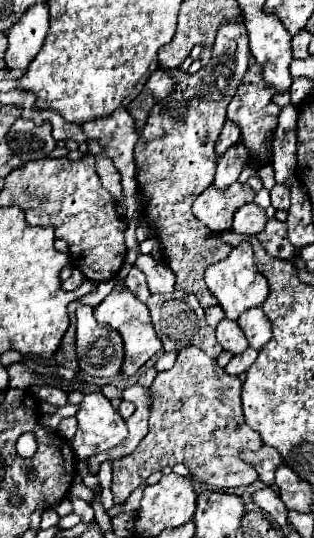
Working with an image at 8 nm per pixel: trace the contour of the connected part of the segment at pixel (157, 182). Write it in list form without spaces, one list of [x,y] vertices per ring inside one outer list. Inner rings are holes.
[[[236,18],[220,24],[212,46],[216,64],[202,66],[196,74],[170,70],[178,80],[178,88],[150,110],[150,120],[136,144],[136,180],[140,194],[146,196],[144,218],[150,228],[156,228],[158,240],[164,246],[164,260],[176,274],[176,288],[194,294],[202,308],[216,306],[204,282],[204,270],[230,254],[230,246],[222,240],[208,240],[208,228],[192,214],[192,202],[208,186],[216,172],[214,144],[226,120],[226,104],[232,100],[242,82],[252,54],[248,48],[248,30]]]

